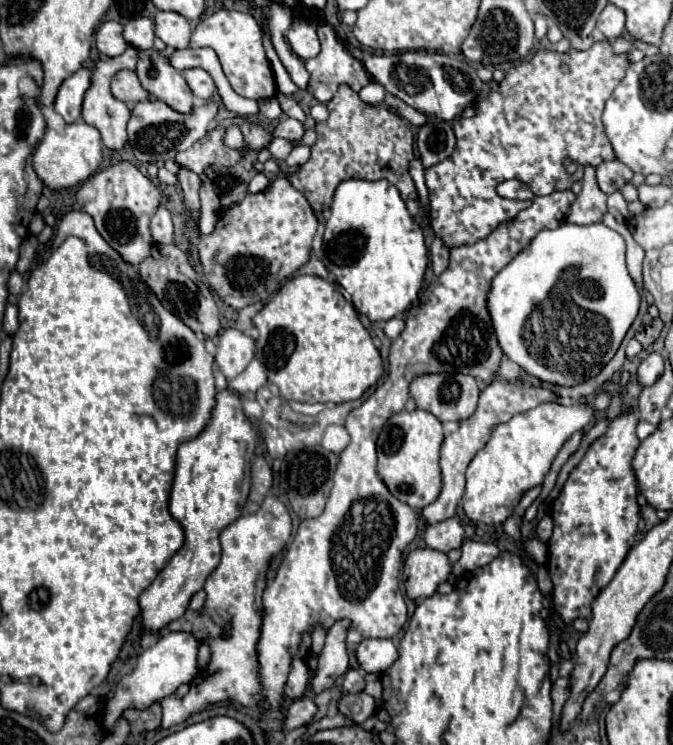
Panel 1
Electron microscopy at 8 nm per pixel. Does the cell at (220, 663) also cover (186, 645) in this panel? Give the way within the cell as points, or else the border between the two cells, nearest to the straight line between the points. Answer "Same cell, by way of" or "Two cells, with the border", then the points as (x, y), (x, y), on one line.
Two cells, with the border (167, 630), (185, 630), (186, 632), (192, 633), (201, 642)

